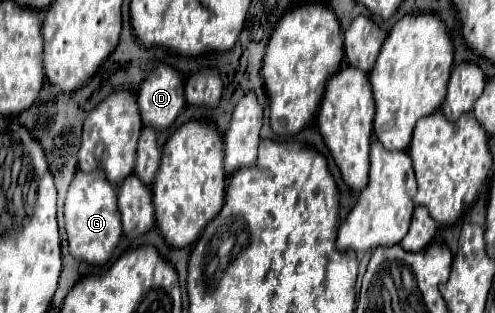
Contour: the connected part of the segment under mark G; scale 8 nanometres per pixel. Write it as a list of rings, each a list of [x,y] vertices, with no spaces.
[[[101,170],[85,174],[77,172],[65,198],[65,230],[69,236],[69,252],[73,258],[93,266],[105,266],[121,238],[121,220],[117,220],[117,190],[109,184]]]

